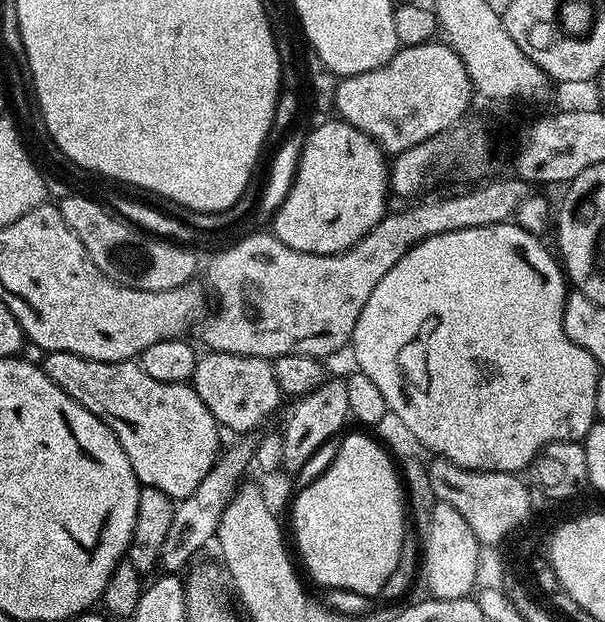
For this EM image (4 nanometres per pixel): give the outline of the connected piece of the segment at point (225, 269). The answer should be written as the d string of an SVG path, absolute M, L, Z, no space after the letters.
M509 175L509 177L496 177L493 179L493 181L488 181L485 183L485 185L480 185L477 187L477 189L468 189L465 191L465 193L456 193L453 195L453 197L440 197L437 199L437 201L424 201L421 203L421 205L412 205L409 207L409 209L400 209L397 211L397 213L389 212L386 216L383 217L383 219L376 224L374 228L372 228L371 231L367 233L365 237L362 238L361 241L358 243L354 243L351 245L349 249L346 251L342 251L341 253L335 253L334 255L310 255L309 253L299 253L298 251L294 251L290 247L286 247L286 243L282 243L278 240L277 237L275 237L271 232L265 231L265 233L252 233L249 235L249 237L244 237L241 239L240 242L237 243L237 245L232 245L229 247L229 249L224 249L221 251L220 254L217 255L216 258L213 259L212 262L208 265L208 285L207 288L210 290L212 288L212 293L214 296L216 296L216 310L209 312L207 314L206 320L203 322L204 330L201 331L200 337L202 340L205 341L206 344L208 344L207 348L211 350L211 352L214 353L229 353L230 355L246 355L247 357L267 357L269 359L275 359L278 357L281 357L282 355L306 355L307 357L314 357L317 359L328 359L328 356L331 355L331 353L336 353L339 351L340 348L347 346L349 342L352 340L352 332L354 331L354 327L358 323L358 315L362 315L362 307L366 307L366 299L370 299L370 295L372 292L374 292L374 287L378 283L378 279L382 279L382 275L386 275L386 271L390 271L390 267L394 267L394 263L398 263L398 259L402 259L402 255L406 255L406 251L408 249L411 249L412 246L417 245L419 241L424 241L428 237L433 237L434 235L438 235L439 233L449 233L450 231L466 231L467 229L473 229L474 227L490 227L491 225L503 225L505 223L511 222L513 218L516 216L516 211L520 204L522 203L522 199L526 199L530 196L530 185L529 182L523 181L521 177L515 176L515 175Z

